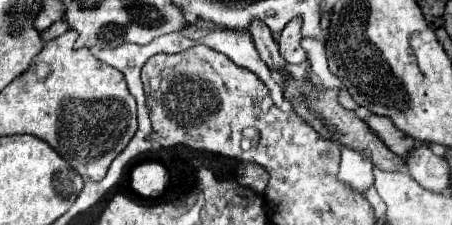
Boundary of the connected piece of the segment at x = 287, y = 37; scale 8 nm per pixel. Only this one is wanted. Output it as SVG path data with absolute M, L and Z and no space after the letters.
M294 17L294 21L290 21L290 23L282 29L280 39L278 39L282 57L284 57L288 63L294 63L294 65L306 61L306 51L300 47L300 41L302 41L300 27L302 27L302 19L300 19L300 17Z

